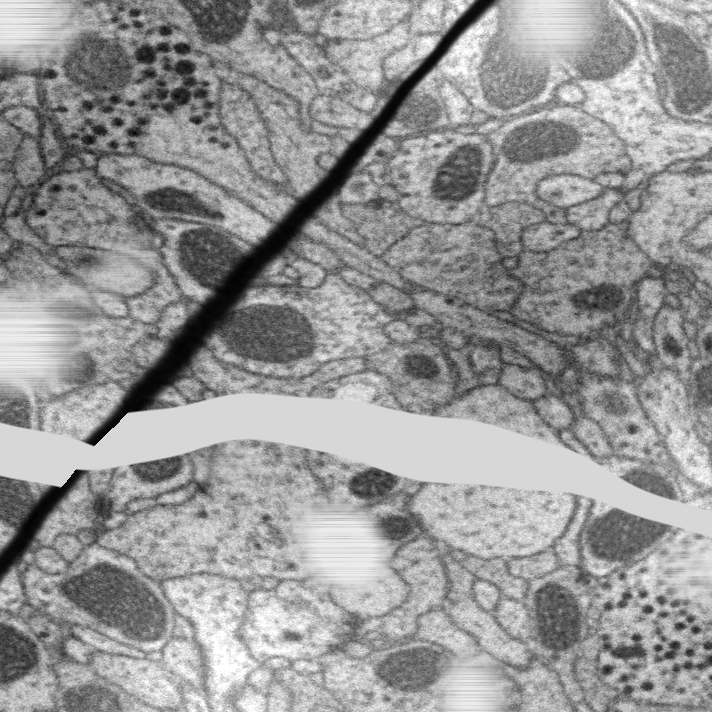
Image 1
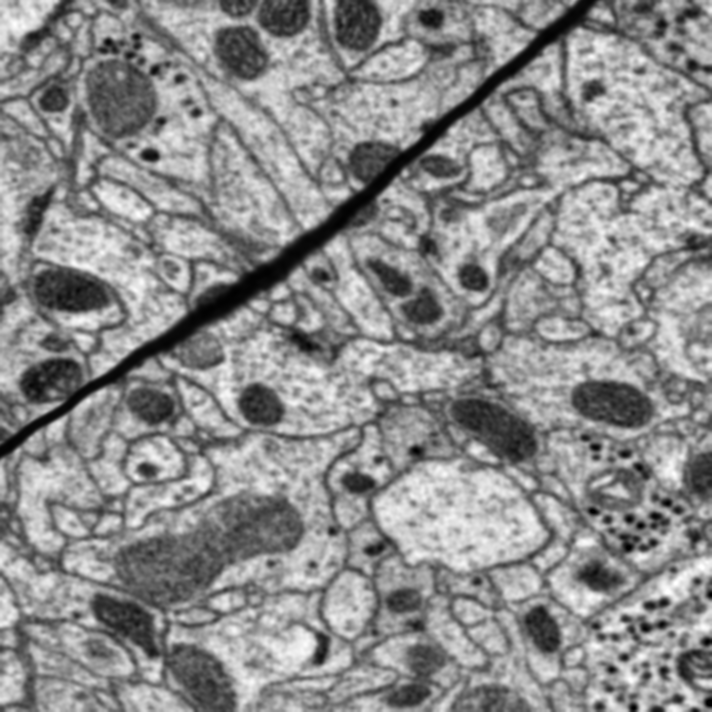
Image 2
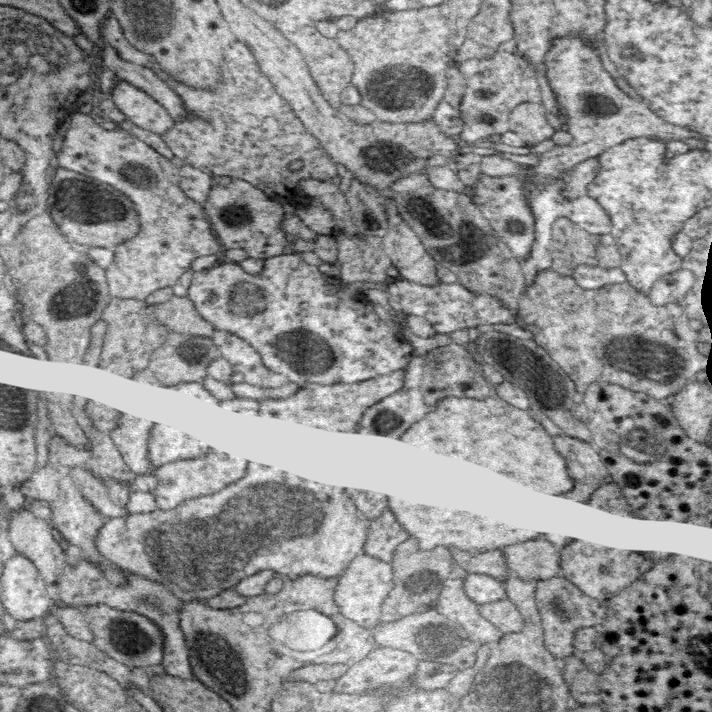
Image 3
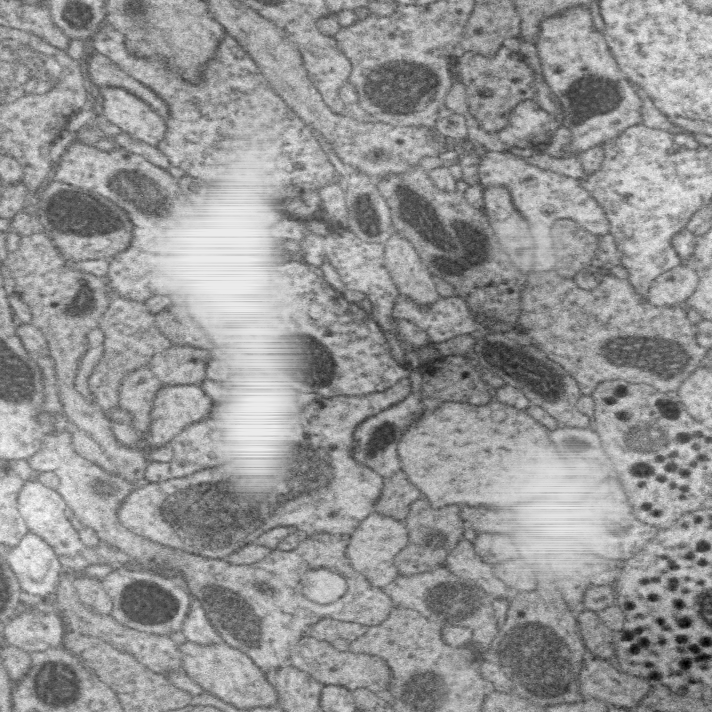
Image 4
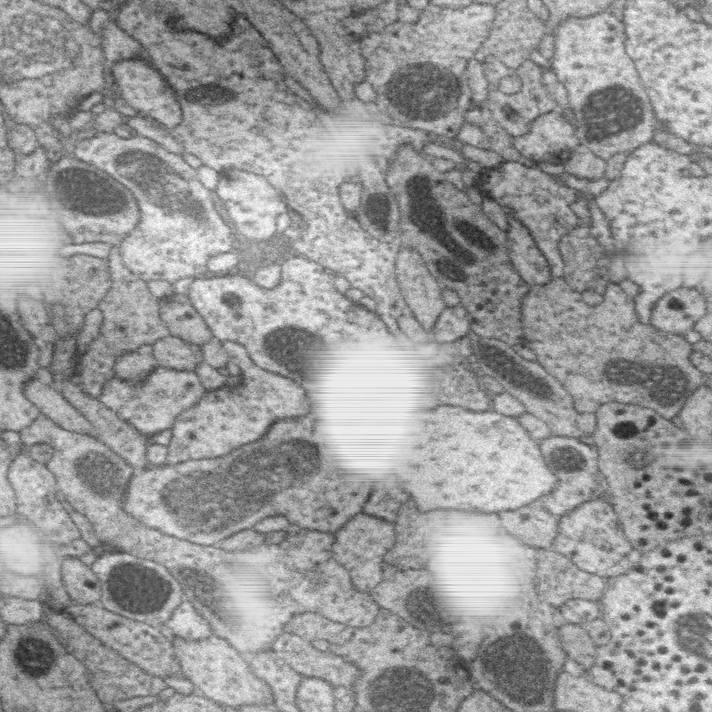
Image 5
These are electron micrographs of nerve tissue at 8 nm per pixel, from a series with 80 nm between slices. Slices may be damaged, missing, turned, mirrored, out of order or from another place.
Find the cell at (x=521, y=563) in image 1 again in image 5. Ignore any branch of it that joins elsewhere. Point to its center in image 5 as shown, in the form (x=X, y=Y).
(x=535, y=526)

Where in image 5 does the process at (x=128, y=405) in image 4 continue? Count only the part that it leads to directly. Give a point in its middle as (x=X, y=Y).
(x=134, y=365)

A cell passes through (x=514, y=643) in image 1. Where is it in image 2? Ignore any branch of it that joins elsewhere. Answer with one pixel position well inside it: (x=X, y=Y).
(x=448, y=633)

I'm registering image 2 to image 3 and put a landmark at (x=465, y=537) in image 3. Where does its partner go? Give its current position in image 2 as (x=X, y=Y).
(x=445, y=554)

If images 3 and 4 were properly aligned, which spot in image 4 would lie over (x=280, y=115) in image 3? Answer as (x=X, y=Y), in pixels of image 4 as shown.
(x=281, y=114)

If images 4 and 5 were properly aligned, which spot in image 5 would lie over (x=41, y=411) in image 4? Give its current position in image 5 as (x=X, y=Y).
(x=41, y=389)

